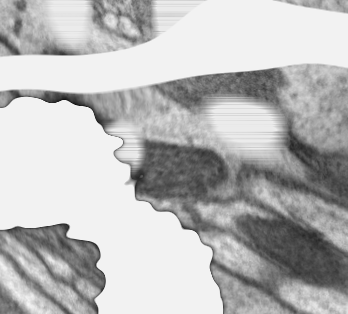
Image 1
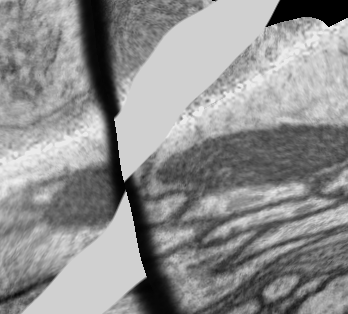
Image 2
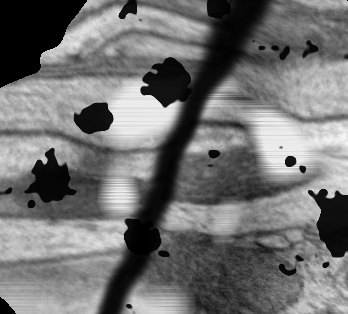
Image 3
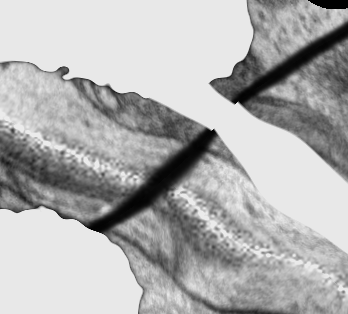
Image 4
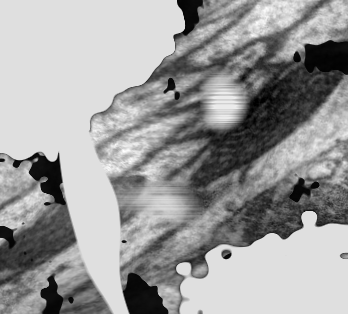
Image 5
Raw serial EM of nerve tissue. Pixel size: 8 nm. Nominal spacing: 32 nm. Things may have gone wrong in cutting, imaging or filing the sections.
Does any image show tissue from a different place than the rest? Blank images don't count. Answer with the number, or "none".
none

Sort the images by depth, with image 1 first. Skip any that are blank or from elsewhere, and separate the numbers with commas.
1, 3, 2, 5, 4

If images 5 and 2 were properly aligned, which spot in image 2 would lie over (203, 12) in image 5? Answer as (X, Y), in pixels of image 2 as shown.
(309, 254)

